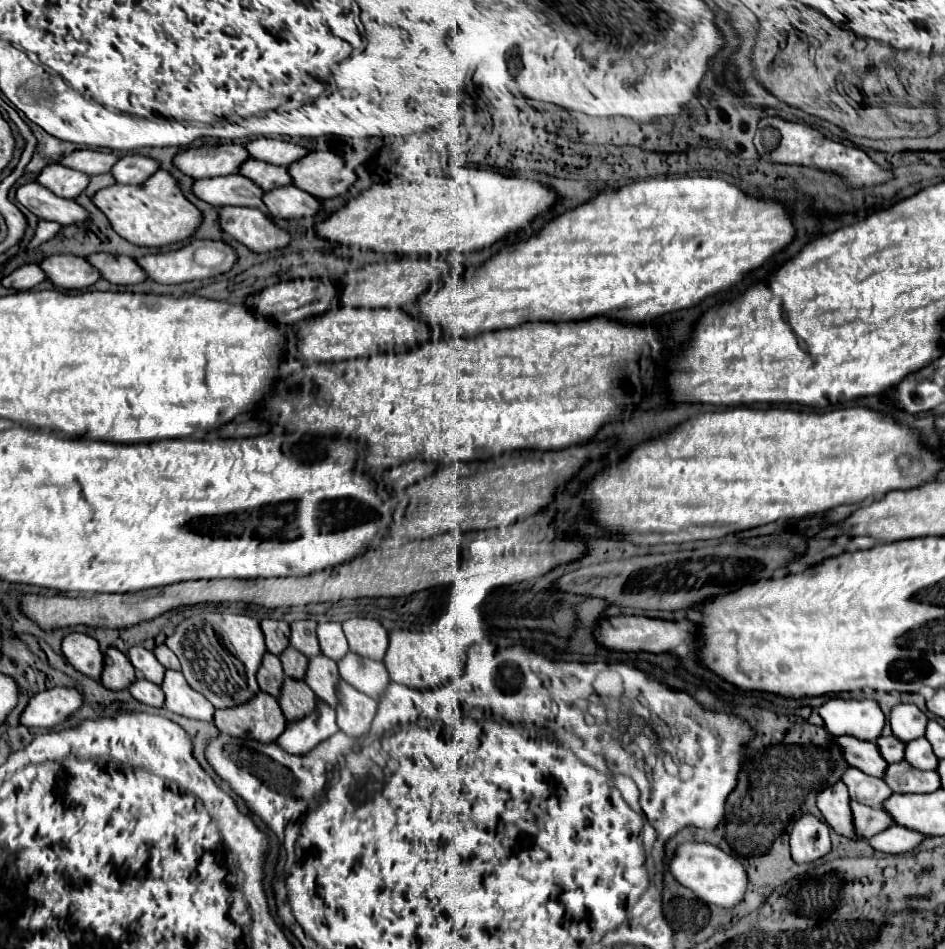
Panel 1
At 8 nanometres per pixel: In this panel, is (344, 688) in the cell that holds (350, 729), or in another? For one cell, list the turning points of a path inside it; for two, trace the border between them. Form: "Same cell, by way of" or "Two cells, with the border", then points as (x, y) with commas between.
Same cell, by way of (352, 716)

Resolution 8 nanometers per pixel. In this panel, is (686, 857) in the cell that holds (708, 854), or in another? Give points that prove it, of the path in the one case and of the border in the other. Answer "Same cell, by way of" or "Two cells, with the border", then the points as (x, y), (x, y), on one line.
Same cell, by way of (687, 851)

